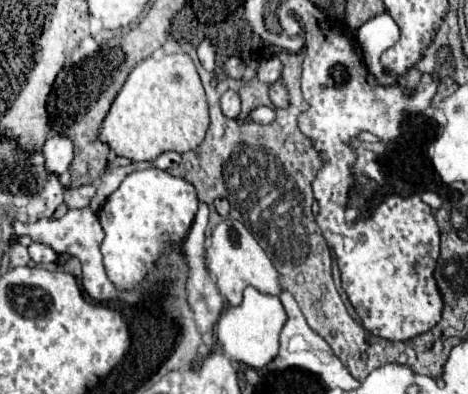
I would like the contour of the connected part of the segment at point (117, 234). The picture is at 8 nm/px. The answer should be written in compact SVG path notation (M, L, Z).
M157 167L129 173L119 189L113 191L97 211L105 231L101 255L109 281L121 291L135 289L153 269L157 259L167 253L169 245L179 243L187 235L197 205L199 199L195 187L183 177L175 177Z

